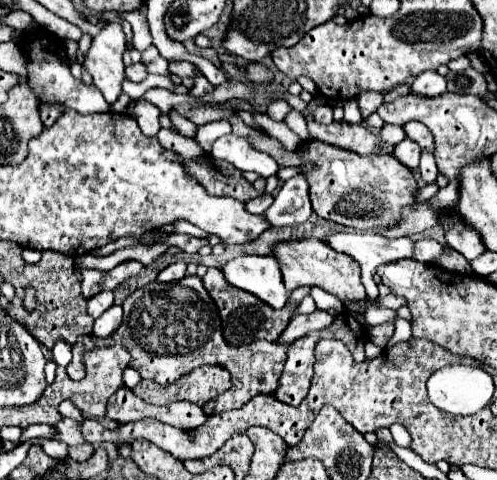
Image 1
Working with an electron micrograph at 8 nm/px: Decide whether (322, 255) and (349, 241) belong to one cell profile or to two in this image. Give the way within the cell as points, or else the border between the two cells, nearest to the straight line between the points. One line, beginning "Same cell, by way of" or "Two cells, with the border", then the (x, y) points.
Two cells, with the border (324, 240), (329, 245), (329, 248), (341, 254), (352, 256), (360, 264), (361, 280), (366, 288), (368, 299)

